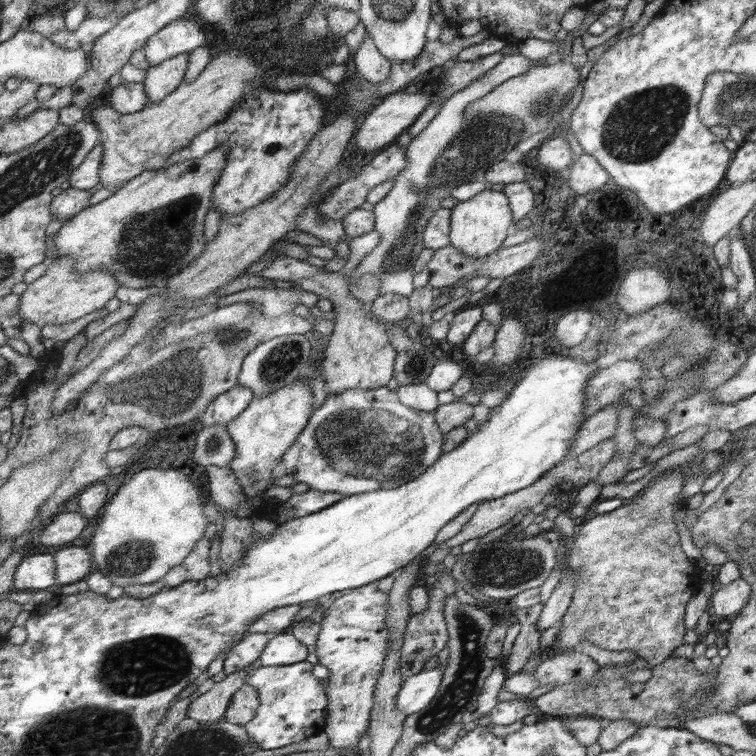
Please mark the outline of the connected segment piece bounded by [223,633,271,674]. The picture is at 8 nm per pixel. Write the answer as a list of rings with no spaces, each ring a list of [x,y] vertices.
[[[270,633],[246,634],[244,639],[234,643],[234,648],[227,652],[223,670],[226,674],[233,674],[236,670],[251,665],[259,659],[270,639]]]

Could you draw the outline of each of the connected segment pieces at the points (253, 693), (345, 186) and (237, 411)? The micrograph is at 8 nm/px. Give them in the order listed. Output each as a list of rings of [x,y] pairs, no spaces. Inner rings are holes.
[[[246,684],[238,688],[236,694],[230,698],[224,720],[235,725],[245,725],[254,718],[260,706],[260,692],[252,685]]]
[[[397,141],[391,144],[391,146],[385,147],[385,150],[377,156],[374,156],[368,164],[364,165],[362,170],[354,178],[350,178],[350,180],[346,179],[336,189],[331,191],[332,194],[318,205],[320,215],[324,219],[342,220],[346,214],[352,212],[354,209],[360,208],[361,204],[366,202],[367,193],[372,190],[372,187],[393,180],[406,168],[406,164],[408,164],[406,148],[406,146],[400,146]]]
[[[244,386],[230,388],[229,392],[218,396],[206,408],[206,411],[200,416],[202,425],[204,428],[216,424],[227,425],[228,422],[242,414],[254,398],[255,395],[250,388]]]

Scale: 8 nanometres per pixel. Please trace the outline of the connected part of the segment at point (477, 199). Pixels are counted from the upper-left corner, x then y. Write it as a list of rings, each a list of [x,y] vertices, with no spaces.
[[[486,188],[470,200],[458,201],[452,212],[451,245],[470,257],[482,257],[502,247],[508,235],[508,226],[512,224],[513,212],[509,206],[509,197],[504,191]]]

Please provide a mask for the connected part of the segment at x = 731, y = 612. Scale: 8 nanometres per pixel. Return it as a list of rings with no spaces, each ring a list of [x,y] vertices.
[[[742,576],[728,584],[716,587],[714,594],[710,597],[712,605],[708,606],[708,612],[714,622],[722,618],[730,619],[740,612],[746,606],[750,592],[752,592],[752,587]]]

